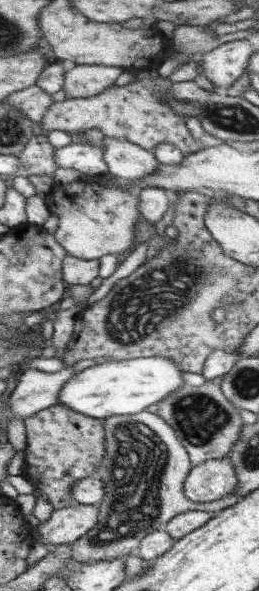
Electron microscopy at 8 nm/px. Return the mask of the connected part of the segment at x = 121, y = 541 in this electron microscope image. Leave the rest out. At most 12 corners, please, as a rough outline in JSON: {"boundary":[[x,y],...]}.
{"boundary":[[163,415],[99,419],[97,524],[77,562],[126,558],[187,511],[187,450]]}

